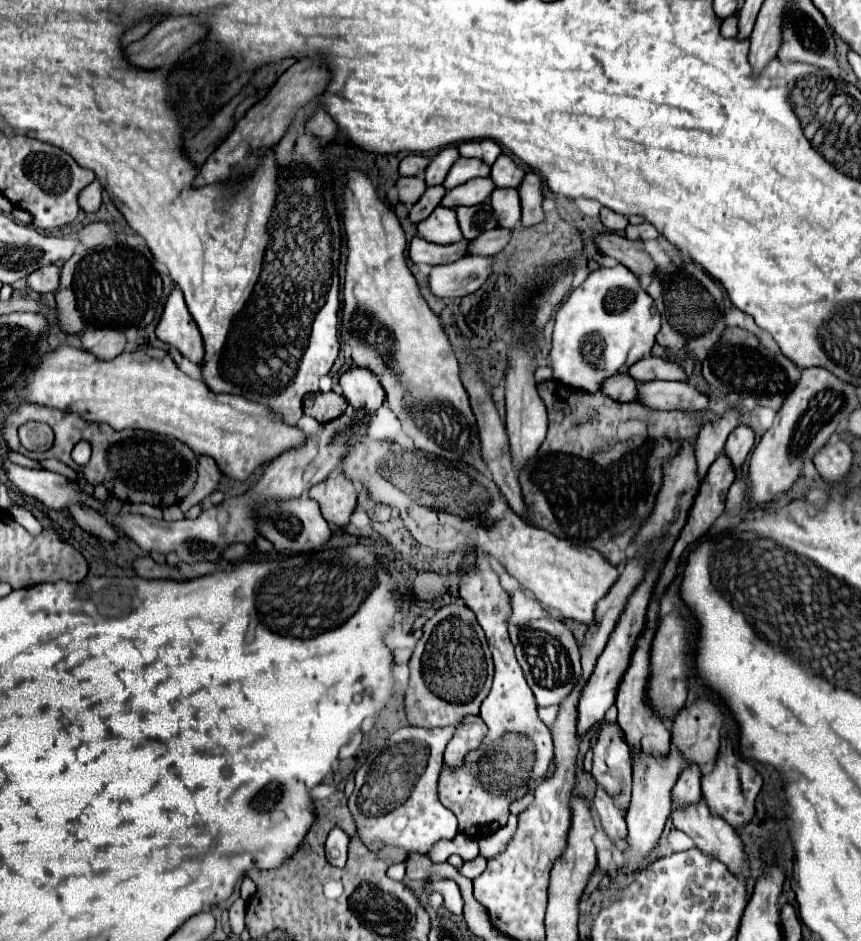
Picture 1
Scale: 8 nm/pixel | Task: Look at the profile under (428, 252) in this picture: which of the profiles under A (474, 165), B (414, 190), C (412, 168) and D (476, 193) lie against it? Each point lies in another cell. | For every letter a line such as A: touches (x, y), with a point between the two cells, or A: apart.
A: apart
B: apart
C: apart
D: apart

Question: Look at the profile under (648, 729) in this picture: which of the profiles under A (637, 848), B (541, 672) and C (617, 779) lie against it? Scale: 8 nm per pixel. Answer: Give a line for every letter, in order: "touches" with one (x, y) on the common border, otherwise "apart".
A: touches (651, 753)
B: apart
C: touches (623, 735)

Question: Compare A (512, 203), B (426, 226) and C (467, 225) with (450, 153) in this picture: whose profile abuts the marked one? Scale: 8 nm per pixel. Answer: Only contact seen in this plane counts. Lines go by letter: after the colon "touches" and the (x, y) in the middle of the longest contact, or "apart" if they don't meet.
A: apart
B: apart
C: apart

